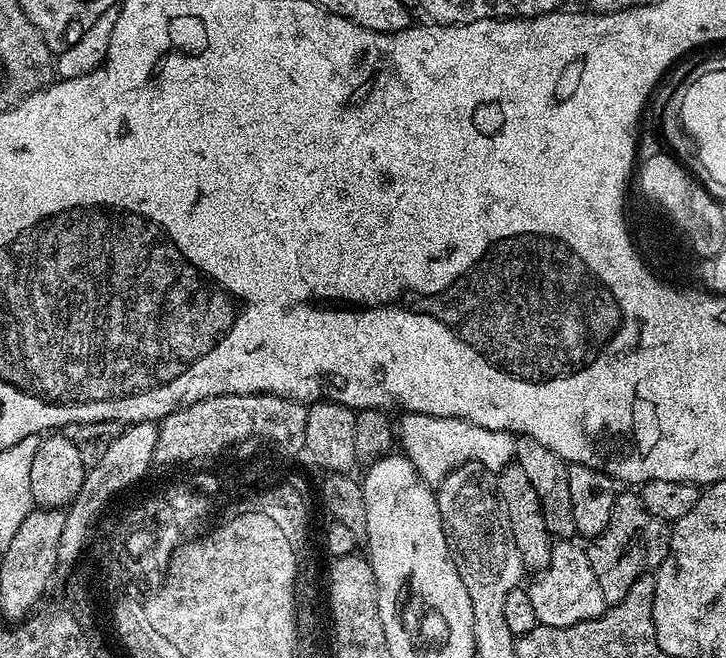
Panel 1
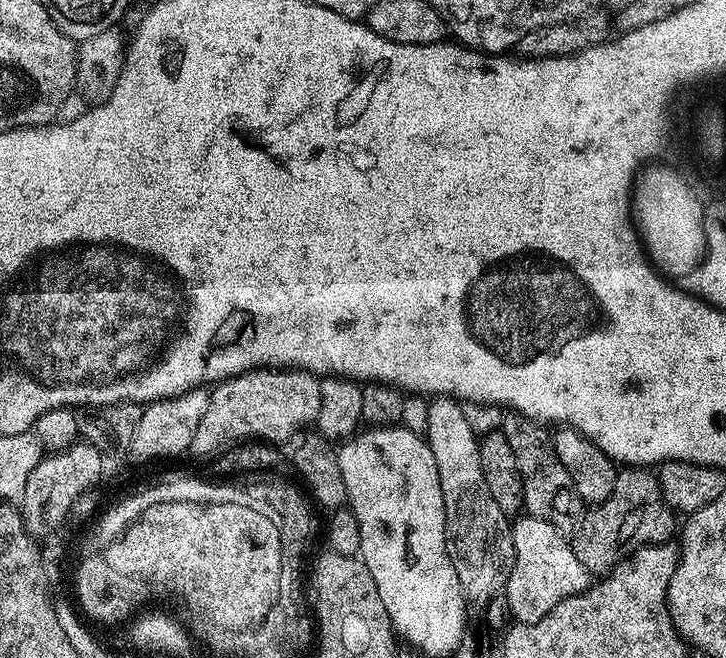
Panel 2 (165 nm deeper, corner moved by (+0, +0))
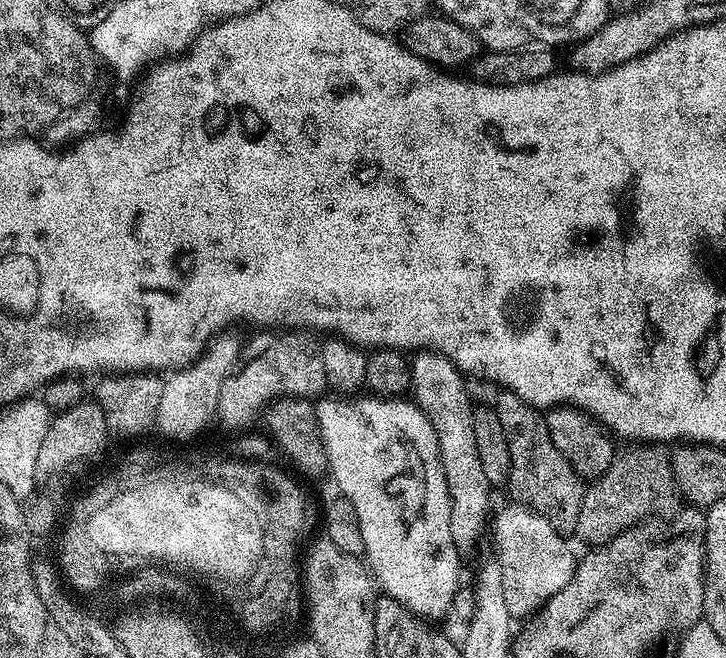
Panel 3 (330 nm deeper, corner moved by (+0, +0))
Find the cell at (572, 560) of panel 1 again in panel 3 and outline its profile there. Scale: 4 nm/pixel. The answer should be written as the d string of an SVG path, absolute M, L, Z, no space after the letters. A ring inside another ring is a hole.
M508 502L497 516L495 513L490 524L490 532L491 528L496 535L494 558L502 566L502 587L506 593L506 610L510 610L514 618L528 616L531 612L539 613L548 600L554 598L554 594L558 594L558 590L562 590L562 586L570 582L574 574L578 560L575 555L572 557L572 552L568 549L569 541L556 532L554 526L550 526L545 516L538 514L532 508L527 508L525 504L515 502Z

